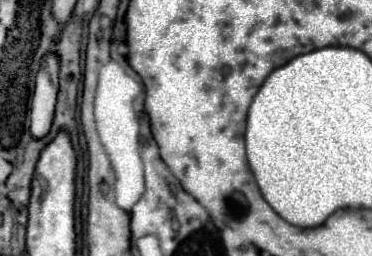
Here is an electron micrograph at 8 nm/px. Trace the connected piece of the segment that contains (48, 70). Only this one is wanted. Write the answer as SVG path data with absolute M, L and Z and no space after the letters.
M47 55L37 73L37 85L35 85L33 109L31 109L31 135L37 139L49 133L49 127L53 121L53 109L55 109L55 99L59 91L57 73L59 73L57 57Z

